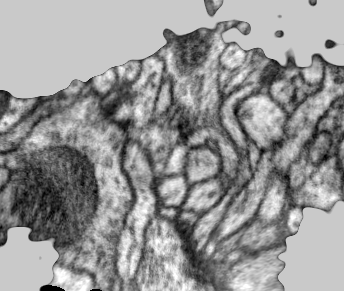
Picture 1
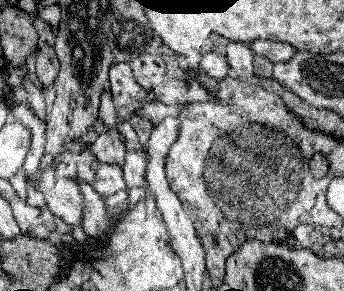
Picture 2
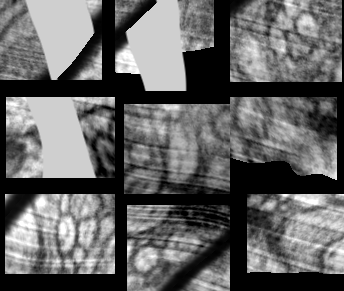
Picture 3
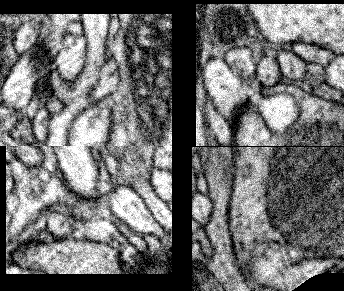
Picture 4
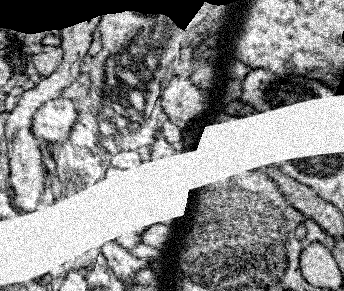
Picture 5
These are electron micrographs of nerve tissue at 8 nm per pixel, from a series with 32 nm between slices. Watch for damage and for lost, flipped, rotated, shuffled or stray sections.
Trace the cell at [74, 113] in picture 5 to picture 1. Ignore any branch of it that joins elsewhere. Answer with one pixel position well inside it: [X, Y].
[261, 119]

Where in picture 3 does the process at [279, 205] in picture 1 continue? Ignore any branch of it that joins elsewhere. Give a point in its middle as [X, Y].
[181, 156]

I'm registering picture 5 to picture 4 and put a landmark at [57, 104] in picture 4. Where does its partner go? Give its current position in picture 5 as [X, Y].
[32, 87]

